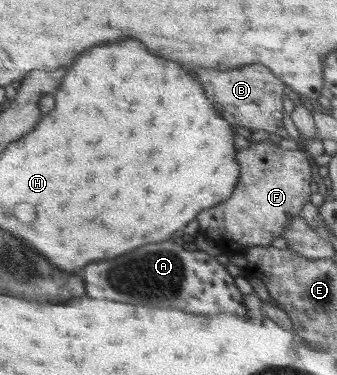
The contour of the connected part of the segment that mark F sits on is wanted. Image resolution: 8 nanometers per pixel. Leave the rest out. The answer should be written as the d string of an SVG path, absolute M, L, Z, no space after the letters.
M272 141L250 144L236 155L240 180L232 196L212 209L198 213L199 230L209 238L229 239L247 248L268 246L281 235L289 220L299 214L310 200L309 184L314 176L313 157L301 147L283 150Z

